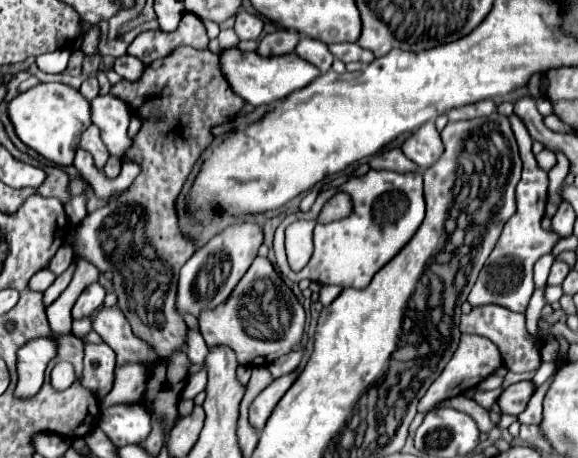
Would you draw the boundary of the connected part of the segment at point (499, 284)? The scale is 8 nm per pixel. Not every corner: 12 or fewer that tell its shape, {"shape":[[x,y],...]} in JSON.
{"shape":[[509,116],[523,176],[517,212],[487,258],[469,304],[525,312],[533,264],[561,240],[541,228],[547,172]]}

